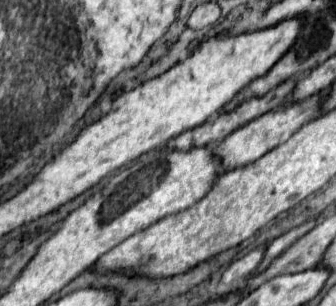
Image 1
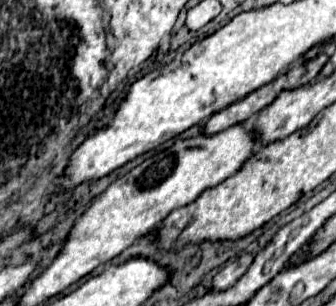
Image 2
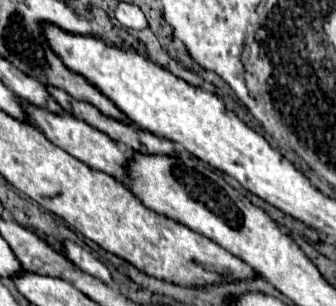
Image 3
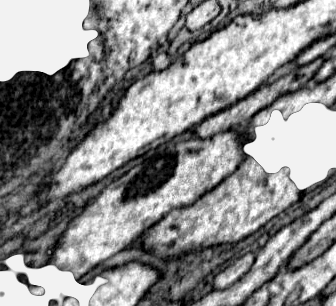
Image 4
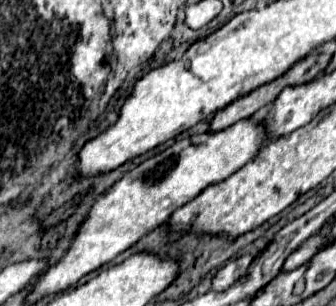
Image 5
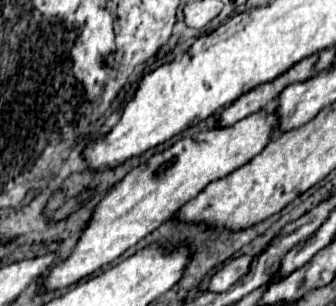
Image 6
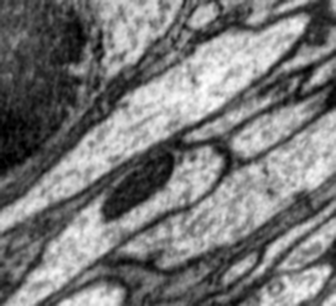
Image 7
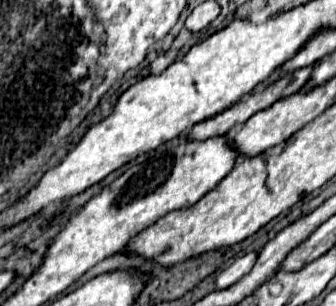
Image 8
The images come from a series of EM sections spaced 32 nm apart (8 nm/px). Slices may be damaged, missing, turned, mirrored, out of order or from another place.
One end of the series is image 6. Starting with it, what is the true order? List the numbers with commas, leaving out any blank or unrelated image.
6, 5, 2, 4, 8, 7, 1, 3

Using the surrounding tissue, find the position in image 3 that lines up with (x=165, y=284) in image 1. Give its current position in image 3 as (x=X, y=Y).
(x=170, y=284)

